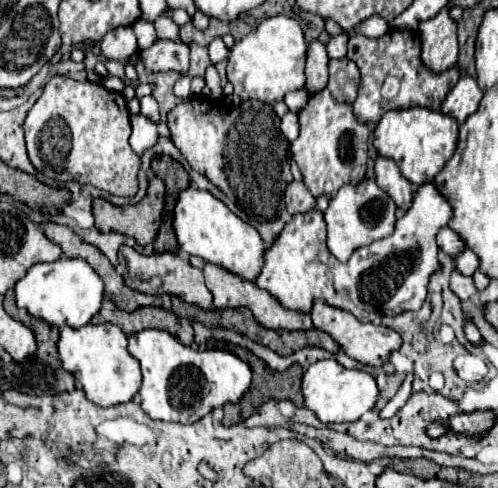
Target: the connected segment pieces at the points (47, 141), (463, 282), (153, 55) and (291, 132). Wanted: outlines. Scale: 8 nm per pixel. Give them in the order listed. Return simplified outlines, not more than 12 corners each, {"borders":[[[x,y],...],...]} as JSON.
{"borders":[[[56,74],[28,156],[56,182],[136,192],[122,94]],[[452,272],[450,288],[460,300],[478,292],[472,276]],[[156,40],[140,52],[150,72],[188,72],[190,44]],[[296,112],[280,118],[280,130],[288,142],[298,136]]]}

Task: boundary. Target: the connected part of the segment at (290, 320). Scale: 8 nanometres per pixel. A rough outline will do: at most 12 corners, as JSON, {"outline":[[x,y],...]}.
{"outline":[[204,264],[216,308],[246,306],[274,330],[310,330],[310,314],[288,310],[254,282]]}

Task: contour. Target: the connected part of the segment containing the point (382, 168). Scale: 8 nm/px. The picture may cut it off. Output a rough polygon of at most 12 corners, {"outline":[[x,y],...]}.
{"outline":[[378,156],[376,182],[398,208],[412,206],[412,184],[396,162]]}

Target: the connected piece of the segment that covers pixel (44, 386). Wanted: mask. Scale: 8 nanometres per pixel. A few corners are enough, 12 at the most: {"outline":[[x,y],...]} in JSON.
{"outline":[[6,292],[6,312],[38,342],[22,364],[26,394],[74,390],[58,358],[58,328],[30,316]]}

